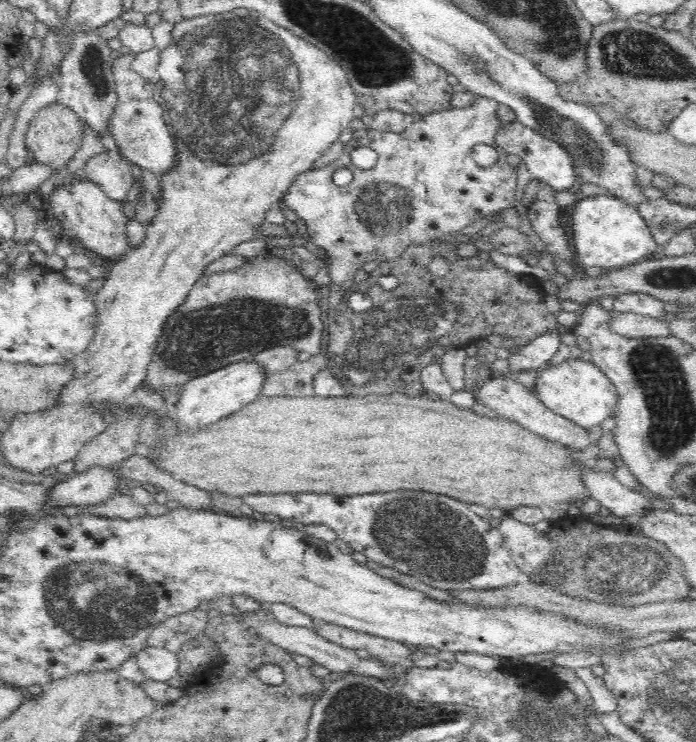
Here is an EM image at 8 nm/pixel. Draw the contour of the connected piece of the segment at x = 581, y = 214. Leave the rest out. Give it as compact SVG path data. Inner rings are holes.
M585 197L574 206L572 220L577 264L581 267L614 271L646 261L648 256L658 250L658 243L650 227L634 205L626 203L622 198Z

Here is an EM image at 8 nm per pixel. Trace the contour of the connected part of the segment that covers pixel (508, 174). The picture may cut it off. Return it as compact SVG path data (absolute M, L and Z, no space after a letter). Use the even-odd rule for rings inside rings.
M478 98L478 102L470 108L424 115L410 128L399 133L368 129L364 138L352 139L345 144L344 153L339 159L299 176L292 184L284 204L305 221L312 244L330 253L329 275L332 284L341 285L351 280L354 271L366 262L399 261L410 245L422 246L437 240L460 238L478 218L514 207L516 196L513 193L518 188L518 174L517 169L506 161L507 153L498 149L498 160L491 166L480 166L472 158L472 150L478 144L496 147L495 136L499 128L495 117L497 106L491 100ZM357 147L369 147L378 155L371 169L364 170L352 162L351 154ZM340 168L348 168L353 174L351 183L345 187L336 185L332 179Z

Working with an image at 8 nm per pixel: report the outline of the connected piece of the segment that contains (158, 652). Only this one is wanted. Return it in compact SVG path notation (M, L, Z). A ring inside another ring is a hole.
M160 647L145 648L135 656L138 672L142 678L154 682L168 682L180 676L178 653Z

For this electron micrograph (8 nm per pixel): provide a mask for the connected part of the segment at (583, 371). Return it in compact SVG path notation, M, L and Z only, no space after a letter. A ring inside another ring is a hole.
M572 357L558 366L546 364L540 369L536 382L537 397L554 412L578 421L586 428L598 428L606 418L615 417L620 395L616 385L593 362Z

